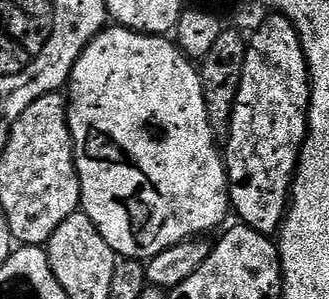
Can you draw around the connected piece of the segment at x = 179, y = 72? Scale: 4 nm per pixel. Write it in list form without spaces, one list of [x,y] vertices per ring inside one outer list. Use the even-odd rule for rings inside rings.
[[[107,27],[102,33],[98,33],[87,45],[87,50],[79,56],[75,70],[71,72],[69,82],[69,120],[71,123],[72,138],[79,139],[86,129],[92,129],[97,136],[103,137],[103,145],[99,145],[92,151],[91,157],[87,153],[80,152],[77,157],[79,171],[79,186],[81,187],[82,212],[93,219],[97,231],[113,247],[113,251],[123,259],[150,259],[158,253],[173,248],[194,238],[202,238],[210,229],[215,229],[227,217],[227,212],[232,212],[231,190],[227,180],[227,162],[224,154],[215,146],[217,136],[214,127],[211,126],[210,113],[207,110],[206,95],[203,90],[203,78],[196,62],[192,61],[174,40],[163,35],[149,33],[135,33],[131,29],[122,27]]]

